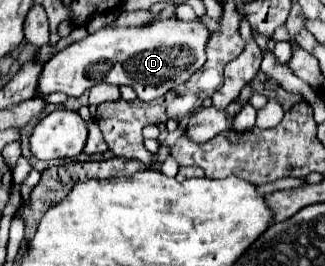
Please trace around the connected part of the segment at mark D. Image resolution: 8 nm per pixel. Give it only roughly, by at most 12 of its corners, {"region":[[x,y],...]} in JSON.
{"region":[[201,21],[103,27],[53,55],[37,95],[105,81],[141,101],[205,63]]}

